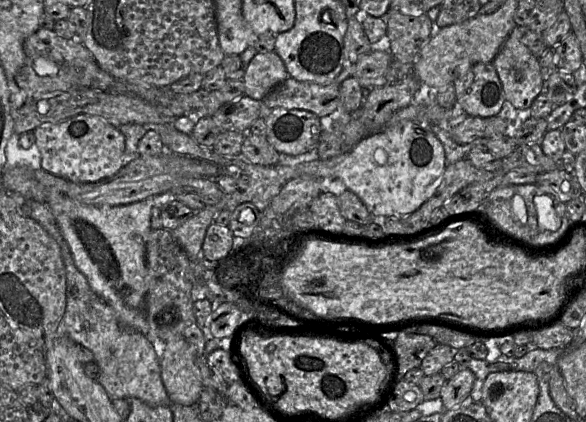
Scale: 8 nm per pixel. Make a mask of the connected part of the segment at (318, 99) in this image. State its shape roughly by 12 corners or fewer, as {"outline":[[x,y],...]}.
{"outline":[[289,76],[261,102],[321,118],[341,106],[340,85]]}

